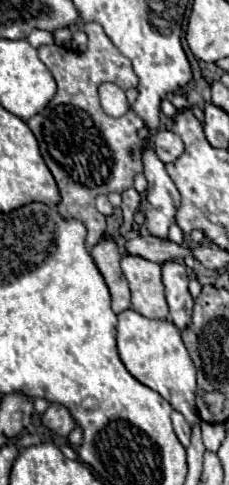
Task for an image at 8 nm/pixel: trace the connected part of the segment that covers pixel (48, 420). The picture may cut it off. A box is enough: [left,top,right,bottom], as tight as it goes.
[41,403,75,437]

